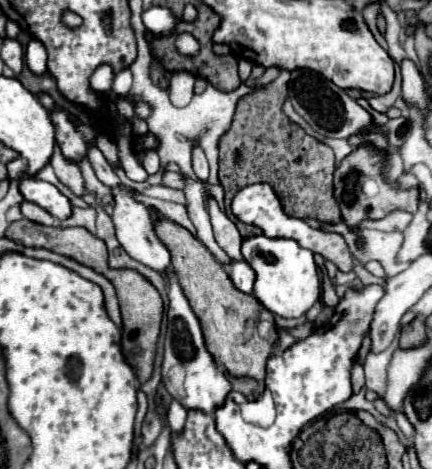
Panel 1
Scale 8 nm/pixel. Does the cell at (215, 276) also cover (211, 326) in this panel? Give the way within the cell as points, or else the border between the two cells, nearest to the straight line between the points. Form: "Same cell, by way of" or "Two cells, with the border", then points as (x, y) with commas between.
Same cell, by way of (212, 301)

